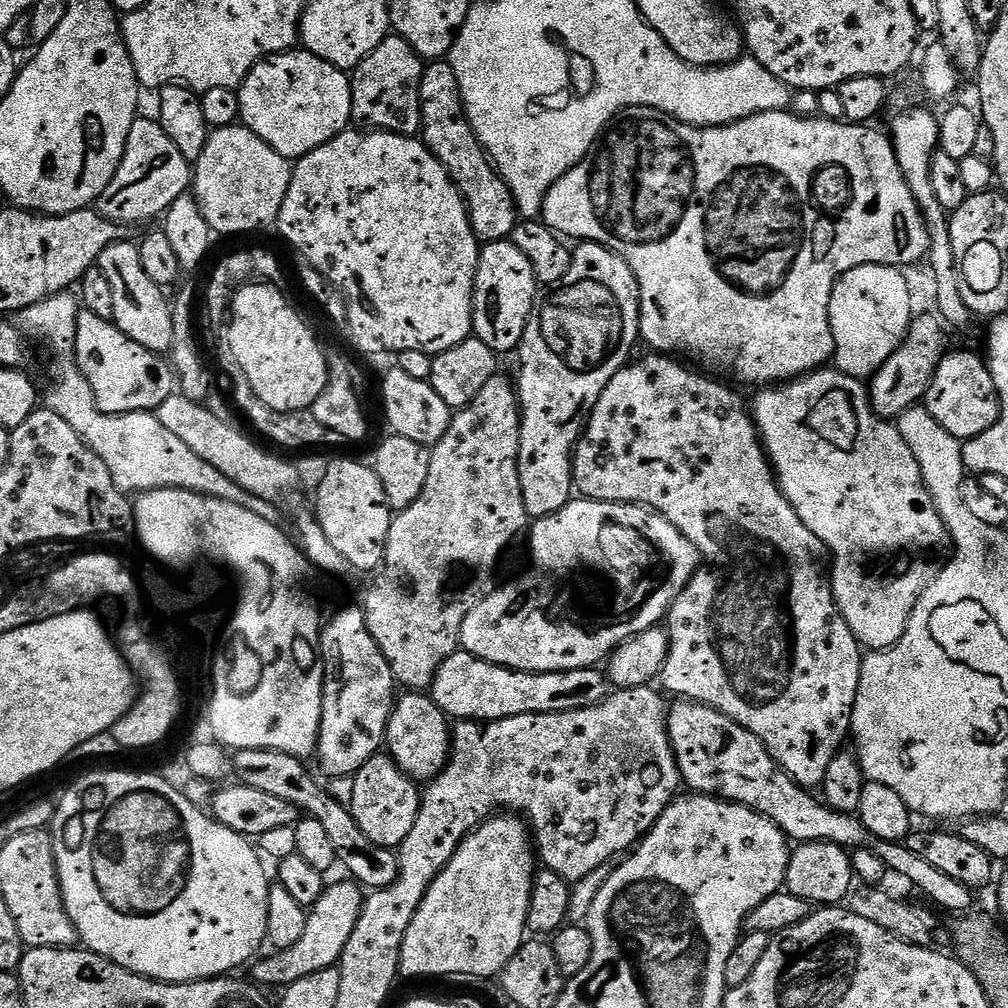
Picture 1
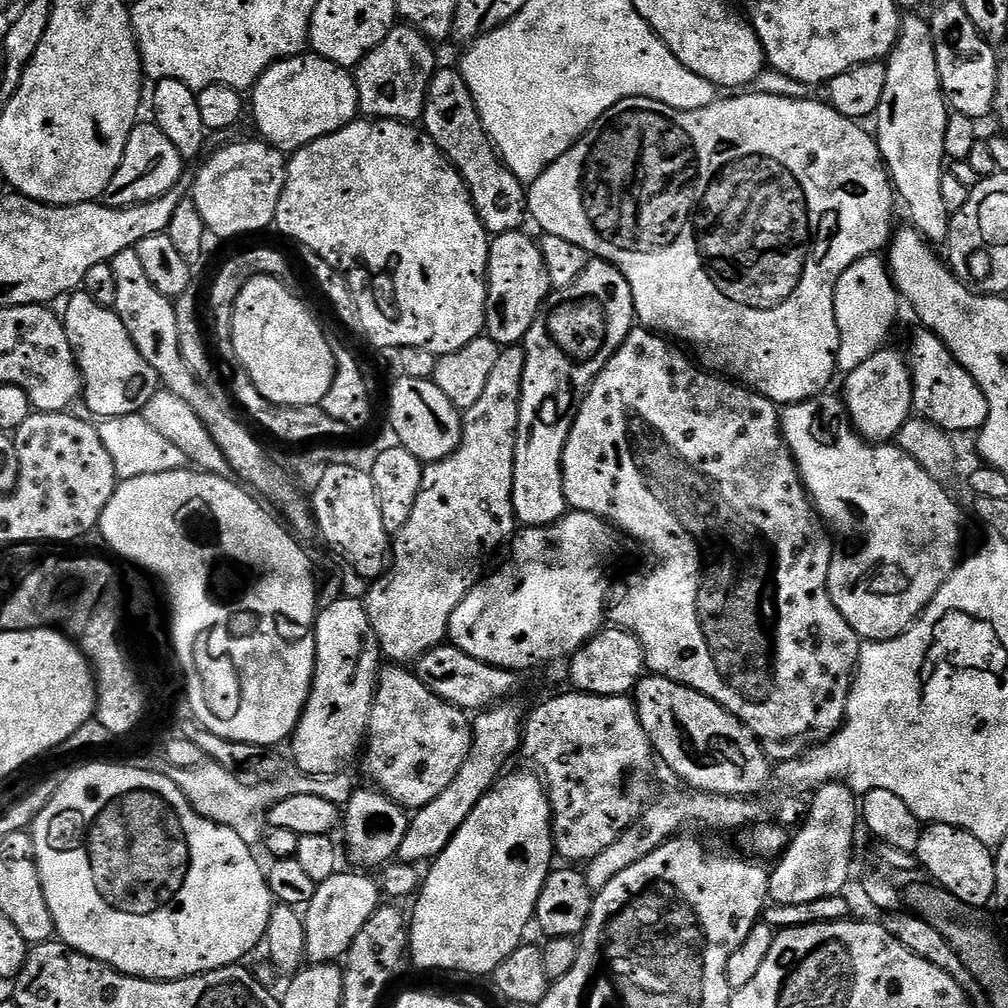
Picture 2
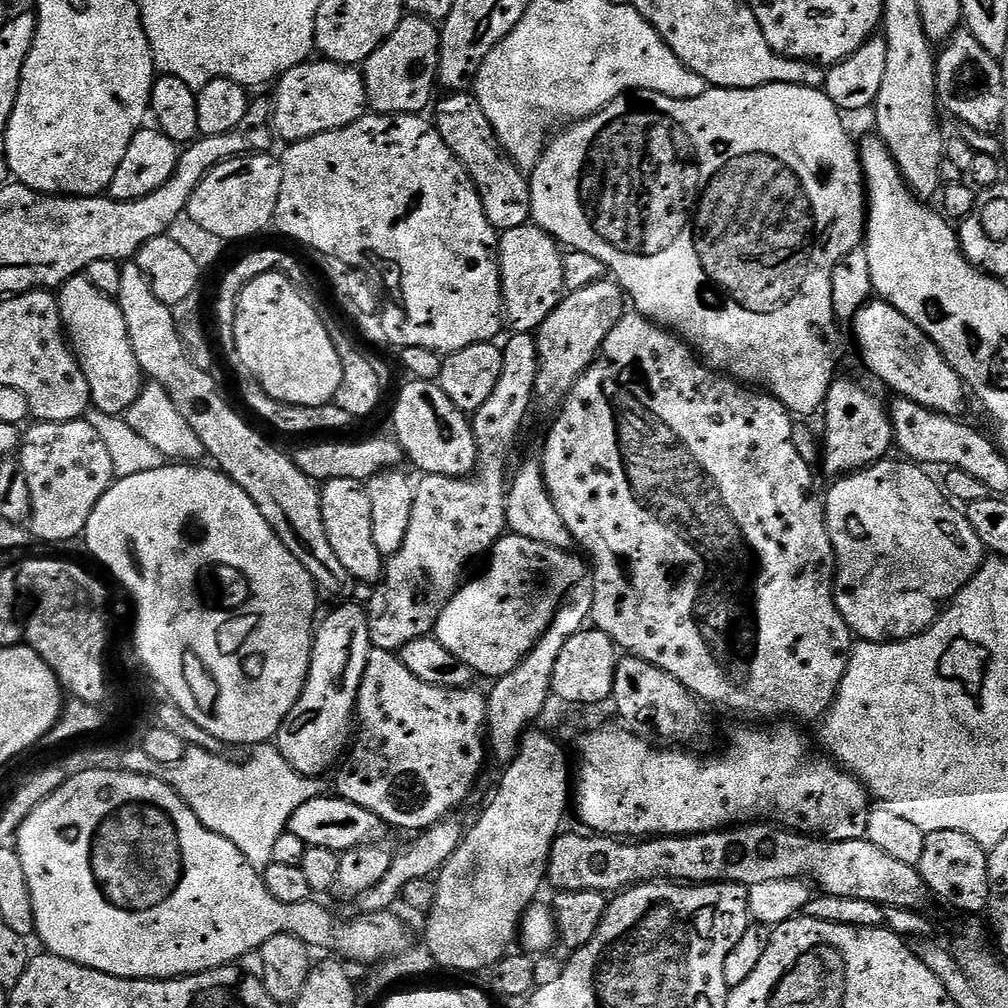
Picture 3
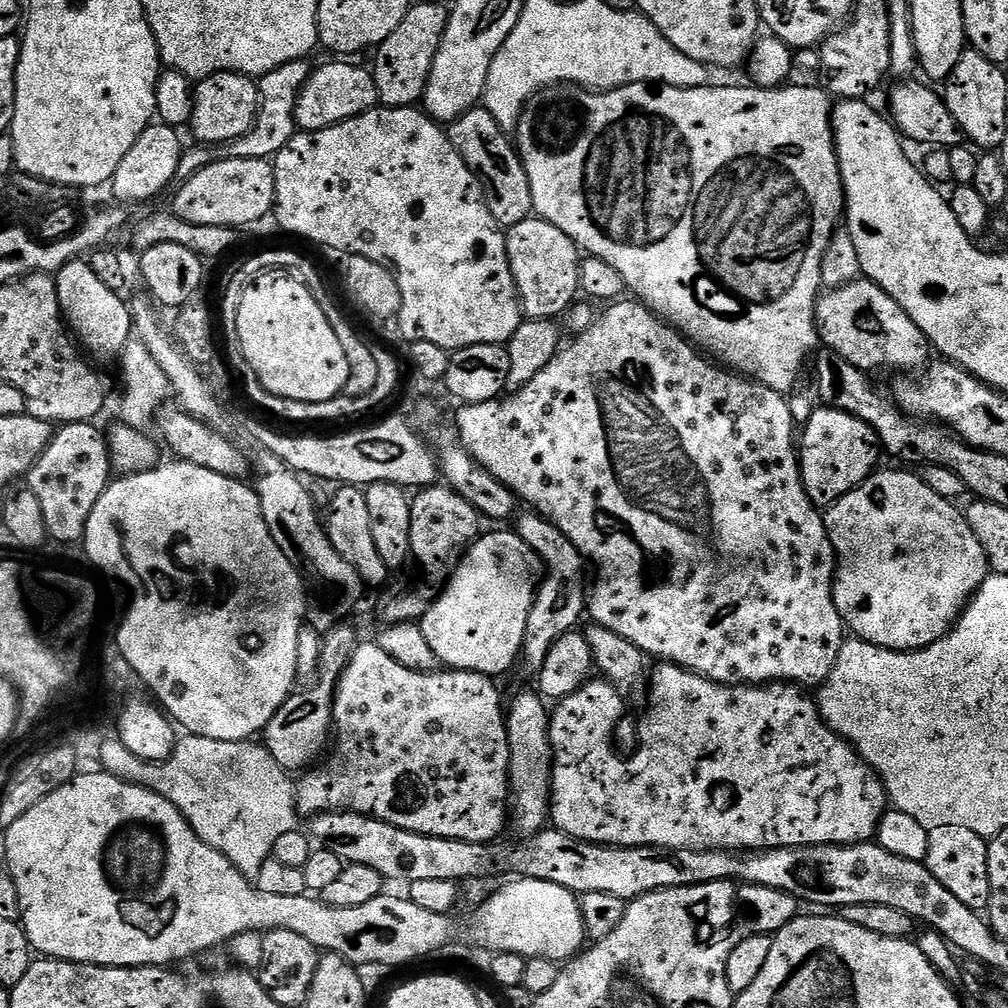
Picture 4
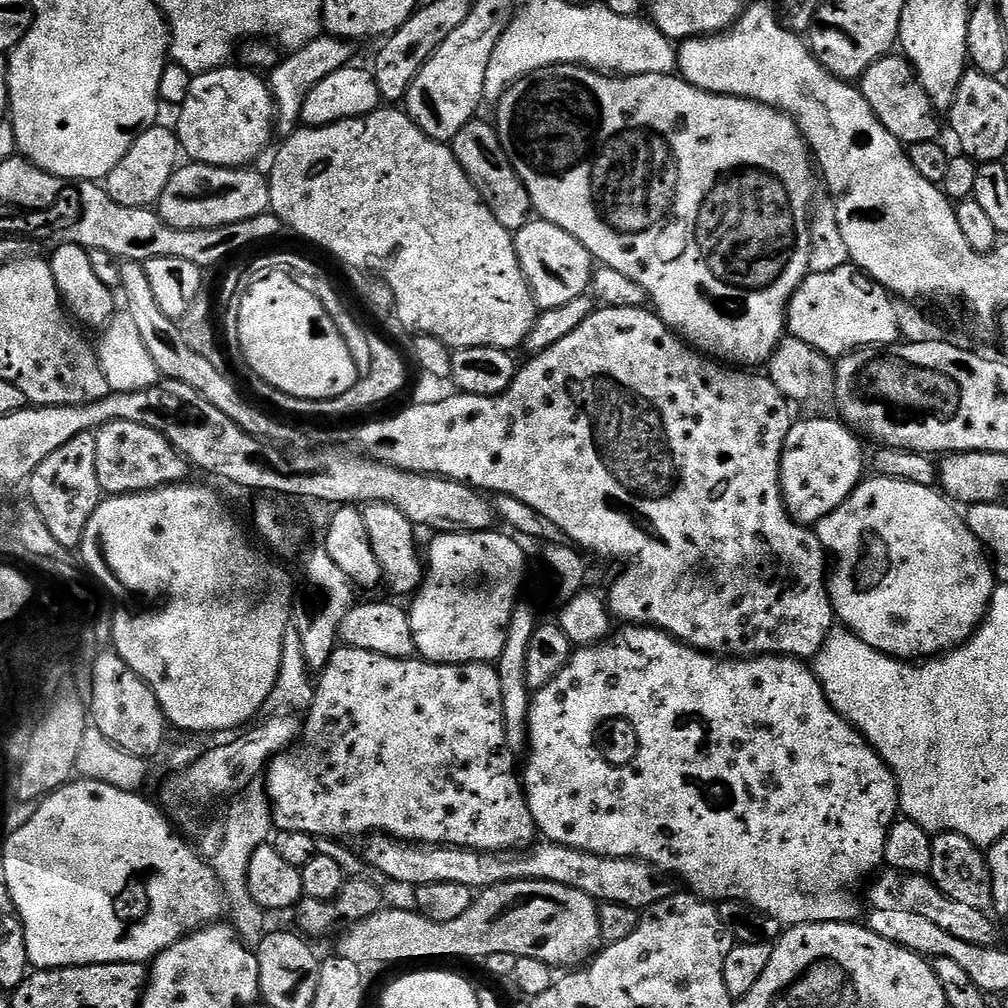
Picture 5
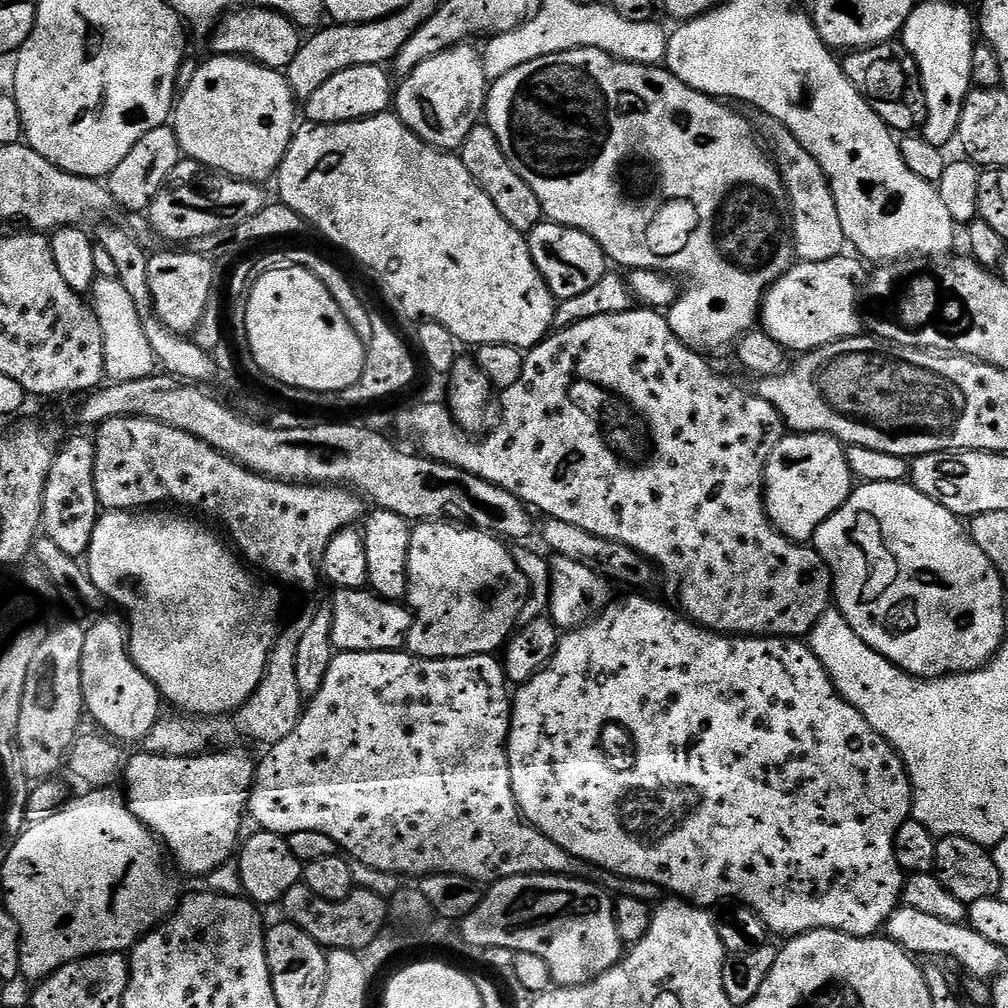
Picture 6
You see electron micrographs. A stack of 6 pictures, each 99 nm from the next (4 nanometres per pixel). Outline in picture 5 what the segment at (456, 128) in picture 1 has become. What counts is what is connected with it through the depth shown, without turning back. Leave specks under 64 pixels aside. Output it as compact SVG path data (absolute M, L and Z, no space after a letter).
M483 118L472 120L466 126L462 126L462 130L458 130L458 134L450 142L450 147L464 173L472 179L472 185L479 190L484 203L488 205L494 218L502 222L506 231L515 234L533 219L532 199L522 178L510 162L508 151L505 150L504 143L496 133L495 123L488 121L487 124Z

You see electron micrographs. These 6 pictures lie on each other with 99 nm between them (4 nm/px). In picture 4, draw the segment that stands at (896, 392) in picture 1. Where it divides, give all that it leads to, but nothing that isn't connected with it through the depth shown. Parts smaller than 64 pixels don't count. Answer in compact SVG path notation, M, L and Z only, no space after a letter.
M820 406L808 417L803 428L804 437L801 435L798 440L800 477L813 504L835 504L877 471L879 464L876 463L882 457L882 449L880 440L866 421L841 412L839 408Z

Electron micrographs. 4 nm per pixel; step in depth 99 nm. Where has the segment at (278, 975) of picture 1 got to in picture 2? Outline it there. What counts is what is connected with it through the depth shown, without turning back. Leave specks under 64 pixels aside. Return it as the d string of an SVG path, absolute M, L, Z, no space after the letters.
M337 870L326 882L316 885L314 898L303 909L304 933L306 934L305 957L313 964L331 964L347 956L348 947L358 938L358 930L370 922L370 918L381 907L382 893L377 881L368 876L359 876L356 872L344 873L344 870Z

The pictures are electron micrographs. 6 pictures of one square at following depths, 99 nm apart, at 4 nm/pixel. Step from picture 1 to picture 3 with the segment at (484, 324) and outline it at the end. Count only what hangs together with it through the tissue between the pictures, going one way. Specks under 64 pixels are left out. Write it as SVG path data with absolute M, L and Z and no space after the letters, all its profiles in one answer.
M529 222L499 233L500 285L504 291L504 316L517 332L535 333L565 295L564 252L549 232Z

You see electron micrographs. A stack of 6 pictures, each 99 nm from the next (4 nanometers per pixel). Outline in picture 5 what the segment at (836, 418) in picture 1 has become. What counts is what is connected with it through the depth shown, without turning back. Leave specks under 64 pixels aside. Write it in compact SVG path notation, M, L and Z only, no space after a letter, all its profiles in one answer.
M873 475L871 478L861 480L860 485L848 495L848 500L842 502L828 516L823 516L819 524L815 525L814 531L824 543L829 553L836 555L836 573L830 576L830 595L832 597L832 611L838 617L845 629L851 630L859 636L862 642L866 642L871 648L877 648L879 652L887 656L897 657L905 662L913 658L935 658L953 648L966 644L984 622L988 610L992 606L992 593L998 587L993 561L986 551L985 545L972 533L967 519L955 512L953 501L947 495L941 494L935 487L915 484L912 481L900 480L898 477Z

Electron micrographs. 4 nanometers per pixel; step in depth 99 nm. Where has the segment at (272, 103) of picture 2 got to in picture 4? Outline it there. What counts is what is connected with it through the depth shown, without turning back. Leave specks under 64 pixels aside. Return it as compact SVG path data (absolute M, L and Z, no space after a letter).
M324 64L313 71L308 81L304 83L303 90L296 97L296 127L306 132L317 132L340 124L343 120L361 116L364 112L377 107L377 104L376 83L367 67L359 68L356 64Z

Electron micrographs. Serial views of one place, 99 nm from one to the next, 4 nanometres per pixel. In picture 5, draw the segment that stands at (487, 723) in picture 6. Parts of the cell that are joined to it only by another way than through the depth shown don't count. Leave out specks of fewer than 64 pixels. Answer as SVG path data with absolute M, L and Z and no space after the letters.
M340 646L323 672L319 673L312 707L306 712L296 743L283 752L277 752L267 765L266 791L272 802L275 827L281 832L305 832L317 838L356 836L359 832L387 834L397 840L411 840L422 844L452 844L456 848L473 848L479 852L506 852L523 849L531 845L538 836L528 798L518 775L518 764L516 768L512 759L514 753L508 747L506 726L502 718L502 682L491 663L433 664L431 660L423 658L399 660L365 648Z

